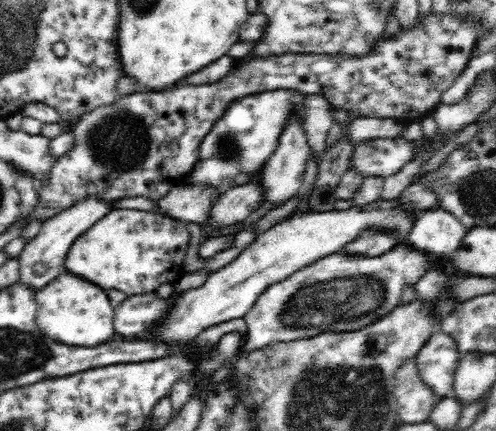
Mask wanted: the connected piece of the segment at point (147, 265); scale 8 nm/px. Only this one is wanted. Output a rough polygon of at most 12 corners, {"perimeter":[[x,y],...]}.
{"perimeter":[[113,208],[67,271],[128,296],[176,283],[189,227]]}

